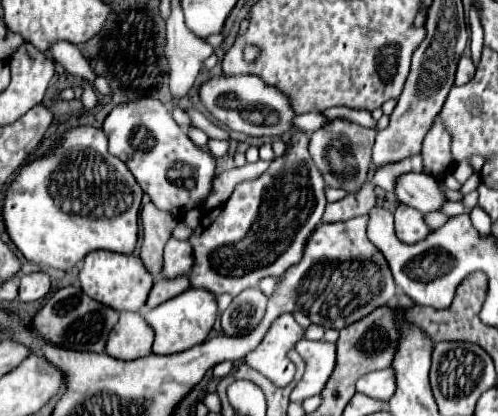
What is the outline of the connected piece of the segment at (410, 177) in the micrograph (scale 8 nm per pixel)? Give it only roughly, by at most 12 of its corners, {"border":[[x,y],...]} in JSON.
{"border":[[424,173],[400,175],[394,195],[418,211],[438,211],[444,195]]}

